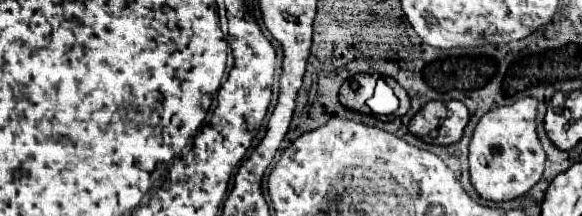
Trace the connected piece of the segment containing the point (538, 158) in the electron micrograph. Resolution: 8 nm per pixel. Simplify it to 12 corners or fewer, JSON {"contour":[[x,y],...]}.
{"contour":[[537,98],[485,112],[469,172],[487,200],[513,200],[543,174]]}

